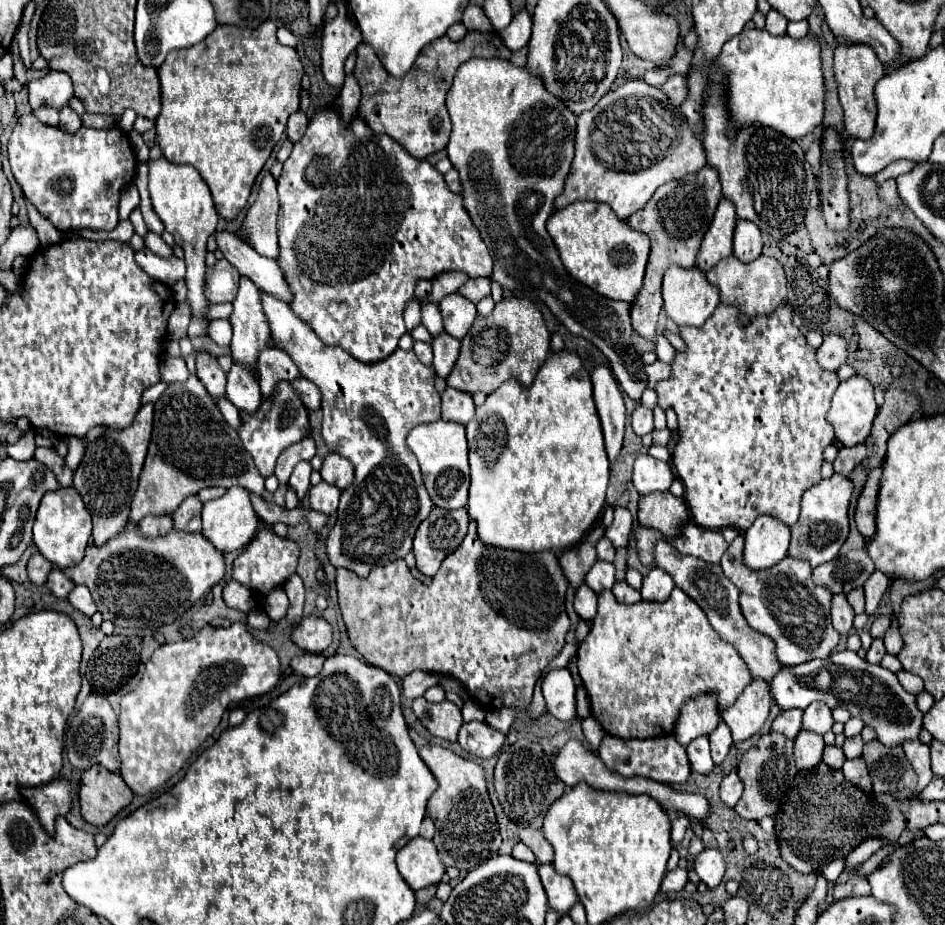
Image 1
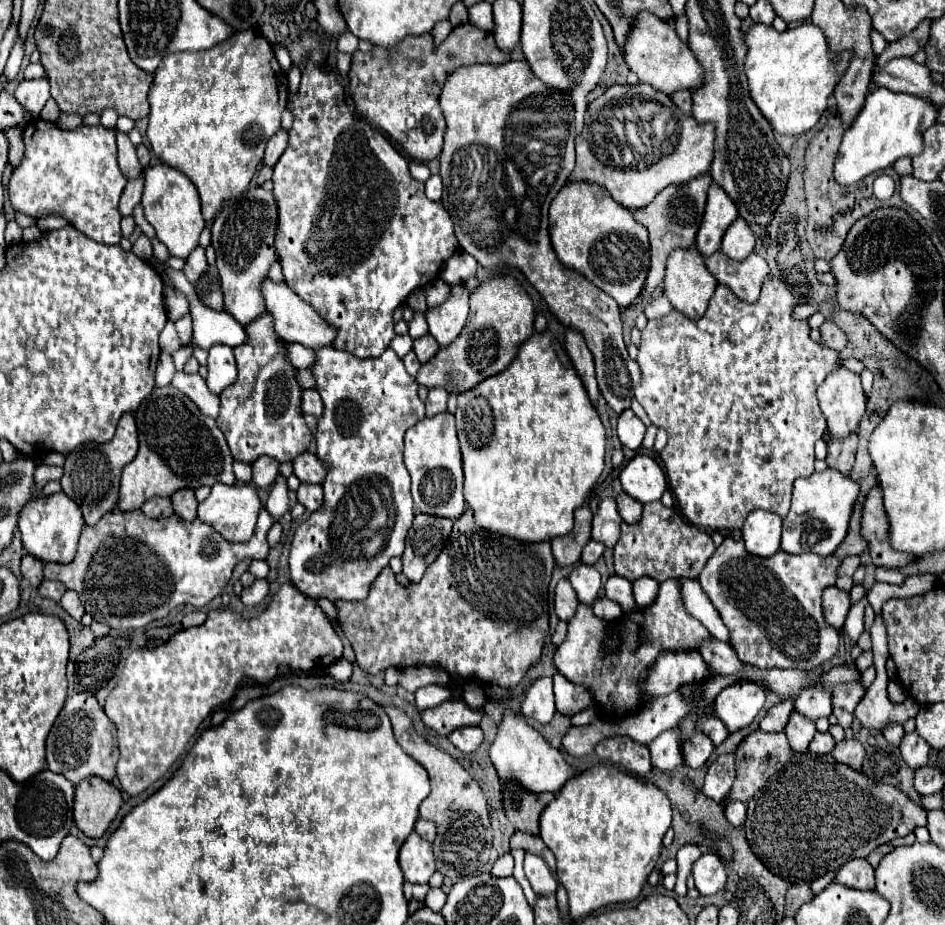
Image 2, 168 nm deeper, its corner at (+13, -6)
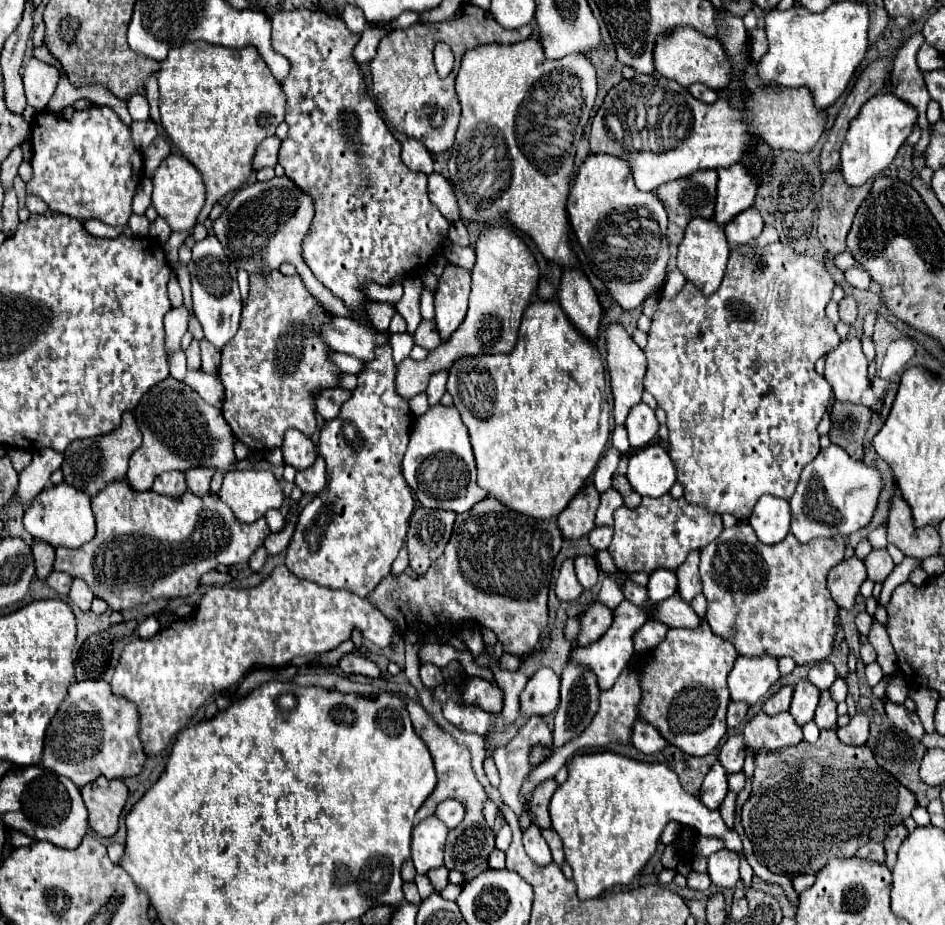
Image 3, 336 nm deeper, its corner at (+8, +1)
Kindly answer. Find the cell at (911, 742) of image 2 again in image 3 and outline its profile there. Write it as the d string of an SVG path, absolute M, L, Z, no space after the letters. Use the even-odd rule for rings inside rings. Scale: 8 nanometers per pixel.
M890 700L884 702L884 708L886 708L886 714L896 728L912 734L912 738L922 738L924 728L922 728L922 722L920 722L916 712L908 712L902 704L896 704Z

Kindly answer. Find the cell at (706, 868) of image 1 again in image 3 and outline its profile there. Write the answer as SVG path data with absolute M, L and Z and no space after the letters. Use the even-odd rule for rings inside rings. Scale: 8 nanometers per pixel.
M726 848L714 852L708 858L708 874L710 874L712 882L720 888L734 886L740 880L738 868L740 868L740 856Z

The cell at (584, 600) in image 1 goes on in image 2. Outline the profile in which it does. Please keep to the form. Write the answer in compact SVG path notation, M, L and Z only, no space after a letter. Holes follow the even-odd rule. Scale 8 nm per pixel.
M559 581L557 589L555 589L555 613L559 619L563 621L571 621L571 617L575 615L579 605L579 599L571 587L569 581Z

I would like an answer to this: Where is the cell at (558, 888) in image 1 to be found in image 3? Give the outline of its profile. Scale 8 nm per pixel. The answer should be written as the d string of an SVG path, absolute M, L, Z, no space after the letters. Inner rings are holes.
M536 822L530 824L530 828L524 832L524 850L530 854L530 858L538 864L538 866L548 866L552 862L550 858L550 848L546 844L546 840L540 834L540 826Z

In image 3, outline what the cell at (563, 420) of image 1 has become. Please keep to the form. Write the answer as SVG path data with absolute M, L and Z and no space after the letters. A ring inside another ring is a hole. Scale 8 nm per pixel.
M532 300L530 306L524 310L522 316L522 324L518 330L518 342L514 346L512 352L508 354L480 354L480 356L464 356L458 358L452 368L448 370L448 384L446 390L452 394L454 398L454 406L460 410L462 420L468 428L470 434L470 442L474 448L474 456L476 456L476 464L478 464L478 482L480 486L484 486L484 490L490 492L490 496L494 496L498 502L504 502L504 506L508 506L510 510L516 510L520 514L528 514L532 518L552 518L558 516L568 502L578 494L578 490L582 488L582 484L586 482L586 478L594 472L608 436L610 436L610 408L606 402L606 380L604 380L604 362L600 358L600 352L596 348L596 344L592 344L588 338L584 338L582 332L578 332L574 328L574 324L568 320L568 316L564 314L564 310L560 308L558 300Z

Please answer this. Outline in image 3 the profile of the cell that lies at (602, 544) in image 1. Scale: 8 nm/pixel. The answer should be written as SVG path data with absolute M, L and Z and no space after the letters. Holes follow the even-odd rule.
M596 526L590 534L590 544L592 544L592 548L594 550L606 550L608 548L608 544L610 544L610 540L612 540L612 528L608 526Z

